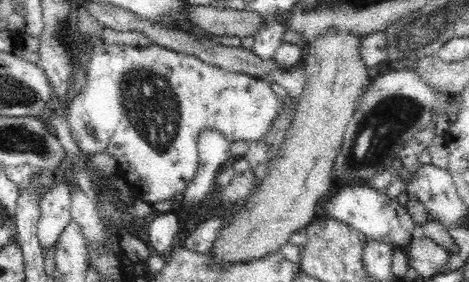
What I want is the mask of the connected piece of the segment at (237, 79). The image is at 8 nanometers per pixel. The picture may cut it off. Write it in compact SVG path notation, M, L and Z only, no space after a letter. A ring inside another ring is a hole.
M101 34L93 43L86 43L82 37L77 42L75 50L80 51L79 60L80 69L86 72L86 84L79 93L72 99L72 104L68 104L65 108L65 121L68 121L70 126L70 134L72 139L80 147L81 153L93 155L96 153L107 152L118 162L118 173L125 182L130 186L130 190L135 195L138 203L157 203L170 200L178 194L183 195L187 189L187 186L191 185L191 181L195 179L197 171L199 171L199 154L197 147L197 137L203 129L211 129L214 131L220 131L230 142L235 141L259 141L261 137L271 129L273 121L279 117L281 107L283 107L283 99L277 97L271 88L271 84L261 78L256 78L246 73L235 73L225 71L217 66L209 65L201 59L189 55L177 52L177 50L167 49L157 44L150 44L149 46L133 47L126 44L120 45L105 44L101 41Z

